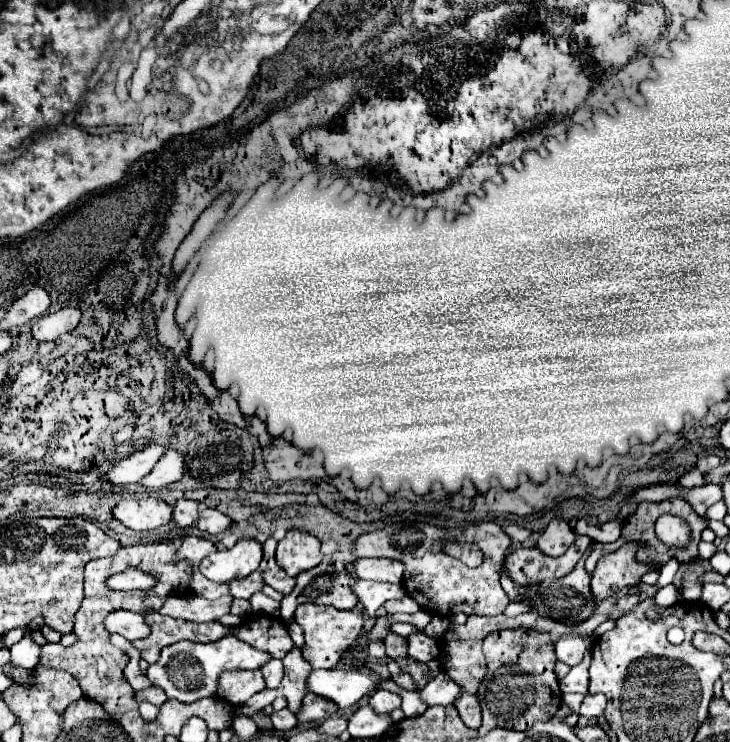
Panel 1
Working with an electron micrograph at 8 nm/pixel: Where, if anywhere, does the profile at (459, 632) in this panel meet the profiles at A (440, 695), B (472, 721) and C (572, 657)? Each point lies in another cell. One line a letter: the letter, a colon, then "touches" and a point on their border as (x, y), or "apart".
A: touches (453, 680)
B: touches (469, 693)
C: touches (572, 635)

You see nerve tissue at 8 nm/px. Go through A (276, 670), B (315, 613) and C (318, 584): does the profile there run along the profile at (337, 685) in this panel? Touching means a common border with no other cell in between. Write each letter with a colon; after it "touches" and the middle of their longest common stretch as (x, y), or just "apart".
A: apart
B: touches (326, 668)
C: apart

